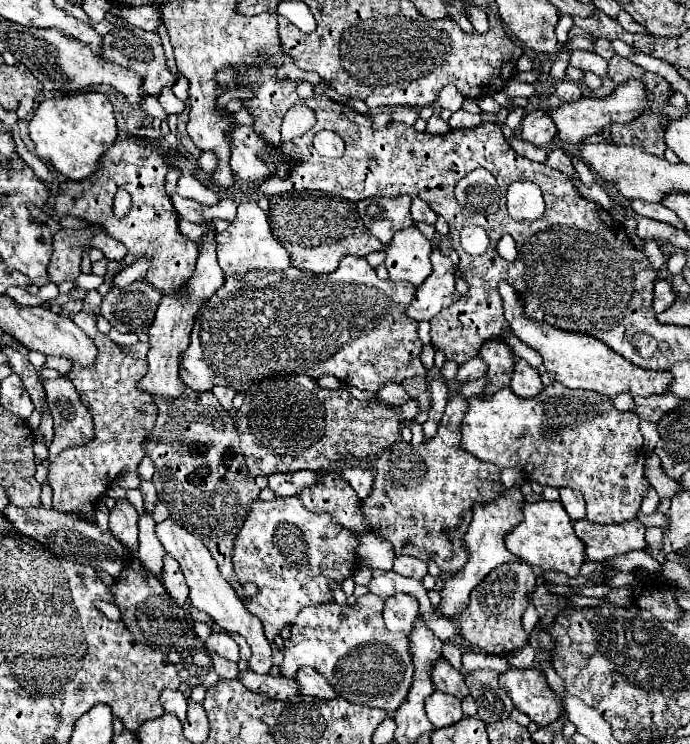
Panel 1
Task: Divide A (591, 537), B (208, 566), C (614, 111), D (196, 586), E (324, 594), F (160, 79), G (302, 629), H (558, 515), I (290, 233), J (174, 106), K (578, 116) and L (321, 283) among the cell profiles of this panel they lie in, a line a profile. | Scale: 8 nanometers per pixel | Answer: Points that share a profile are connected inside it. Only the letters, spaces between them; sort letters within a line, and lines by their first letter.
A
B D
C K
E
F
G
H
I
J
L

